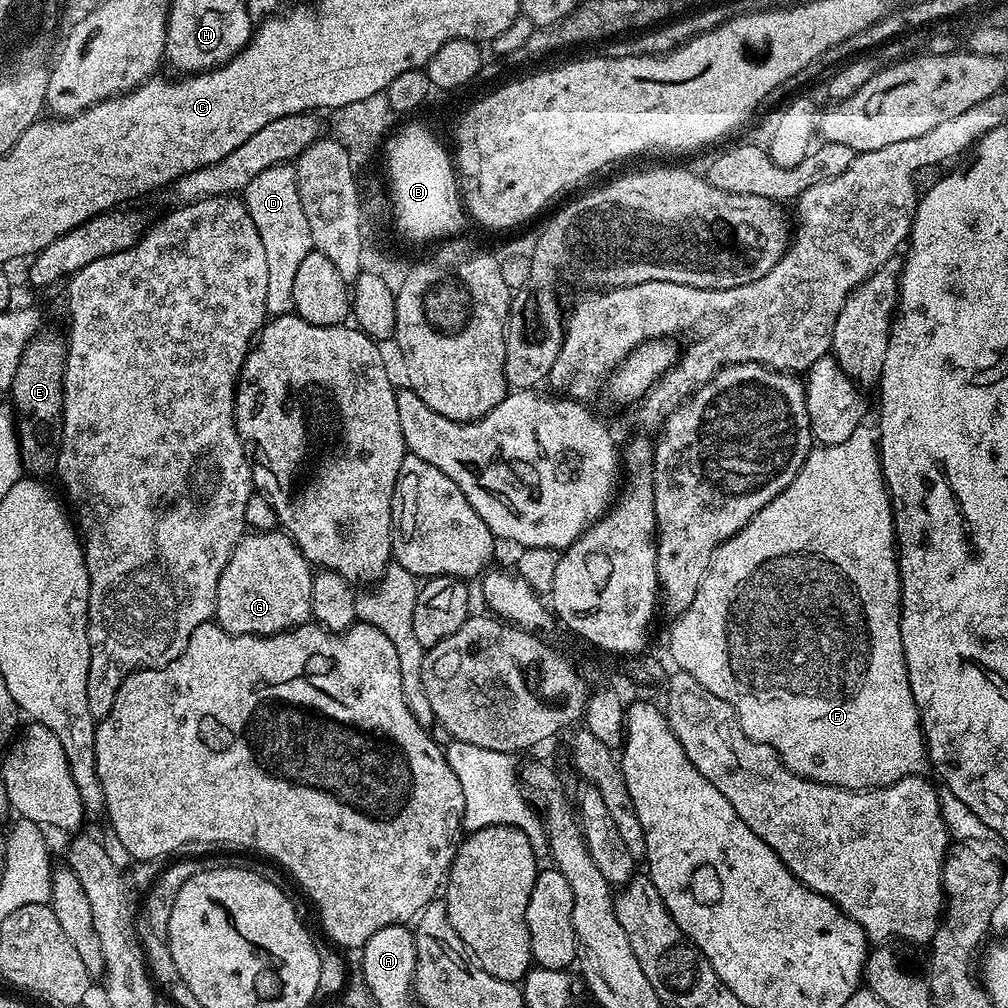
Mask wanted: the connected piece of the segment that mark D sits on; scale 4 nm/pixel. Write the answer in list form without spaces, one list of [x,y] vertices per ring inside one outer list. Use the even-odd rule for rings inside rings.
[[[281,163],[262,170],[244,189],[242,199],[250,218],[254,218],[254,226],[258,226],[262,247],[266,249],[268,316],[291,316],[296,310],[294,278],[298,278],[298,265],[306,254],[314,251],[310,222],[306,222],[306,210],[302,210],[302,202],[298,198],[295,167]]]

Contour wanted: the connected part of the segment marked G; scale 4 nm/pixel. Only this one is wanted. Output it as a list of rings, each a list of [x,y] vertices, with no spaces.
[[[253,532],[240,537],[236,548],[226,562],[226,570],[222,570],[222,578],[218,578],[218,598],[216,599],[215,623],[235,636],[273,636],[279,632],[288,632],[299,628],[312,620],[310,610],[310,590],[312,589],[313,565],[300,551],[296,543],[289,538],[287,532]]]

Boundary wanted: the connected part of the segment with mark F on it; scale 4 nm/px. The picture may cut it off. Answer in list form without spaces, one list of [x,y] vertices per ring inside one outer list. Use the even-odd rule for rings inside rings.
[[[868,426],[856,428],[854,434],[850,434],[850,438],[846,438],[846,442],[813,447],[802,466],[802,470],[798,470],[794,482],[790,482],[790,486],[786,486],[786,490],[782,490],[782,494],[778,494],[778,498],[774,498],[769,504],[762,506],[762,510],[758,510],[758,514],[754,514],[754,518],[750,518],[750,522],[746,522],[746,526],[742,526],[742,530],[738,530],[738,534],[734,534],[729,540],[722,542],[722,546],[718,546],[718,550],[712,555],[710,566],[698,586],[698,594],[694,594],[694,602],[690,602],[688,609],[681,616],[675,617],[671,623],[672,633],[668,636],[668,652],[672,655],[673,662],[676,663],[675,667],[681,672],[690,674],[690,678],[694,678],[694,682],[706,686],[706,690],[710,690],[710,694],[718,694],[718,698],[730,702],[730,706],[734,706],[736,717],[745,734],[755,744],[765,744],[773,748],[782,758],[782,762],[786,767],[794,774],[819,784],[829,784],[835,788],[867,790],[869,788],[886,788],[888,785],[898,782],[907,776],[921,775],[925,771],[923,768],[927,769],[929,767],[928,746],[924,743],[924,730],[920,726],[918,706],[914,702],[914,694],[910,690],[910,678],[908,677],[906,658],[902,650],[902,634],[900,633],[900,566],[896,550],[896,526],[892,523],[892,499],[888,497],[888,488],[884,485],[884,475],[880,469],[878,436],[873,429],[871,432]]]

